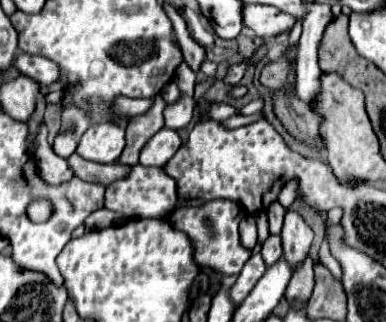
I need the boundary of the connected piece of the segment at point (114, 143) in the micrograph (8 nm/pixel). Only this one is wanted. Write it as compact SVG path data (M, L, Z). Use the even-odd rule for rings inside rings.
M91 123L75 153L95 163L115 163L125 147L125 129L117 123Z

